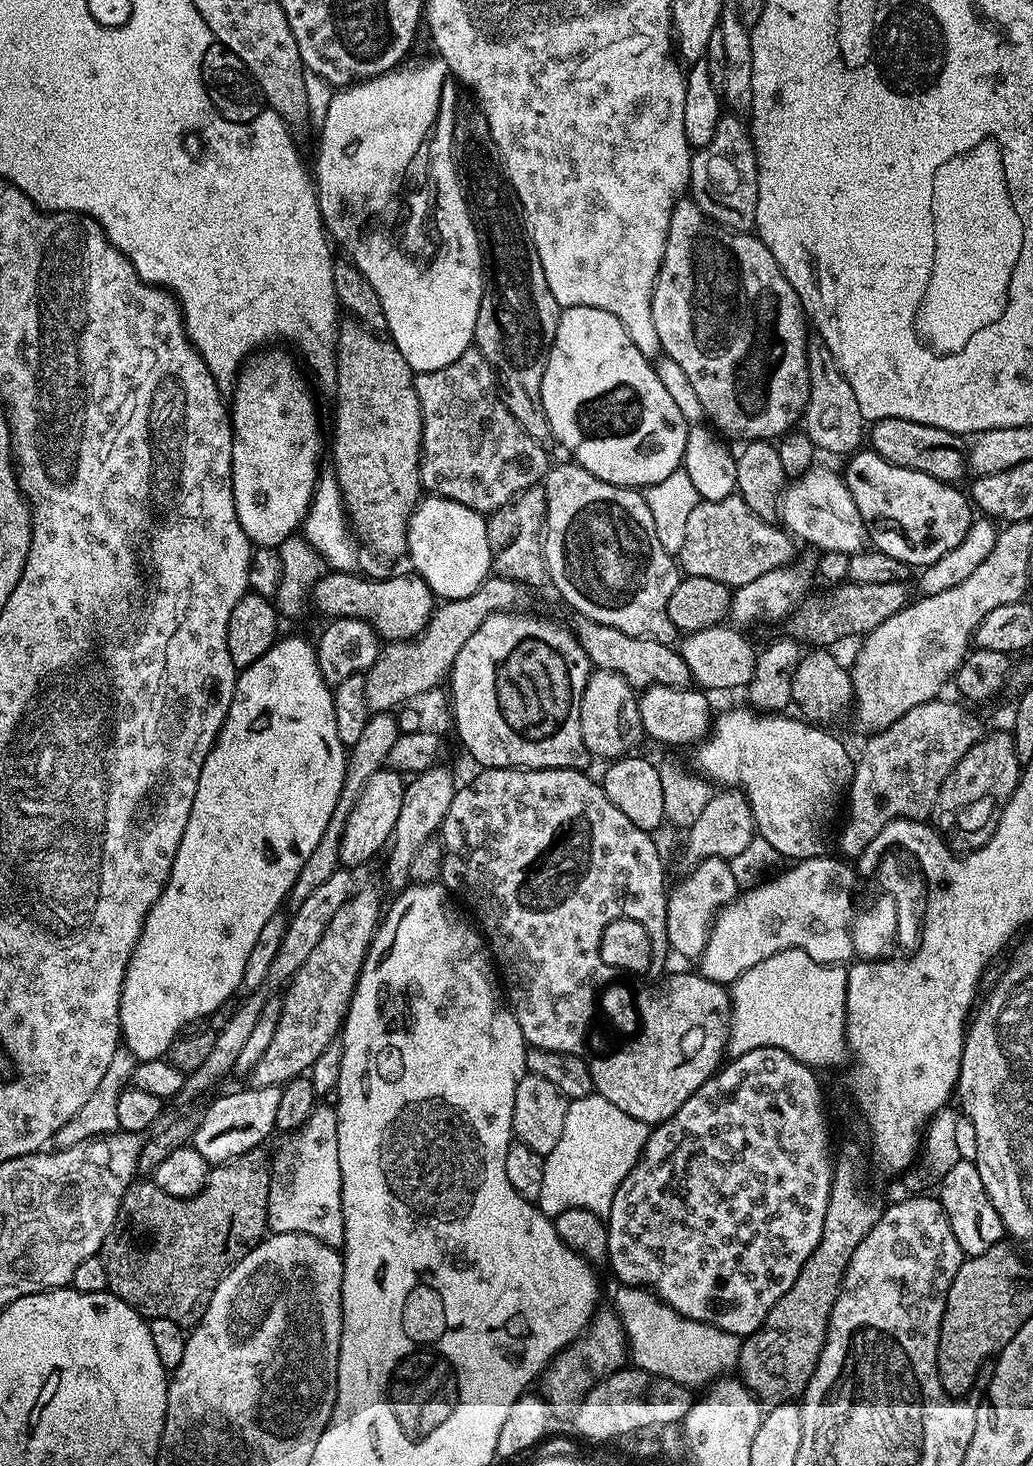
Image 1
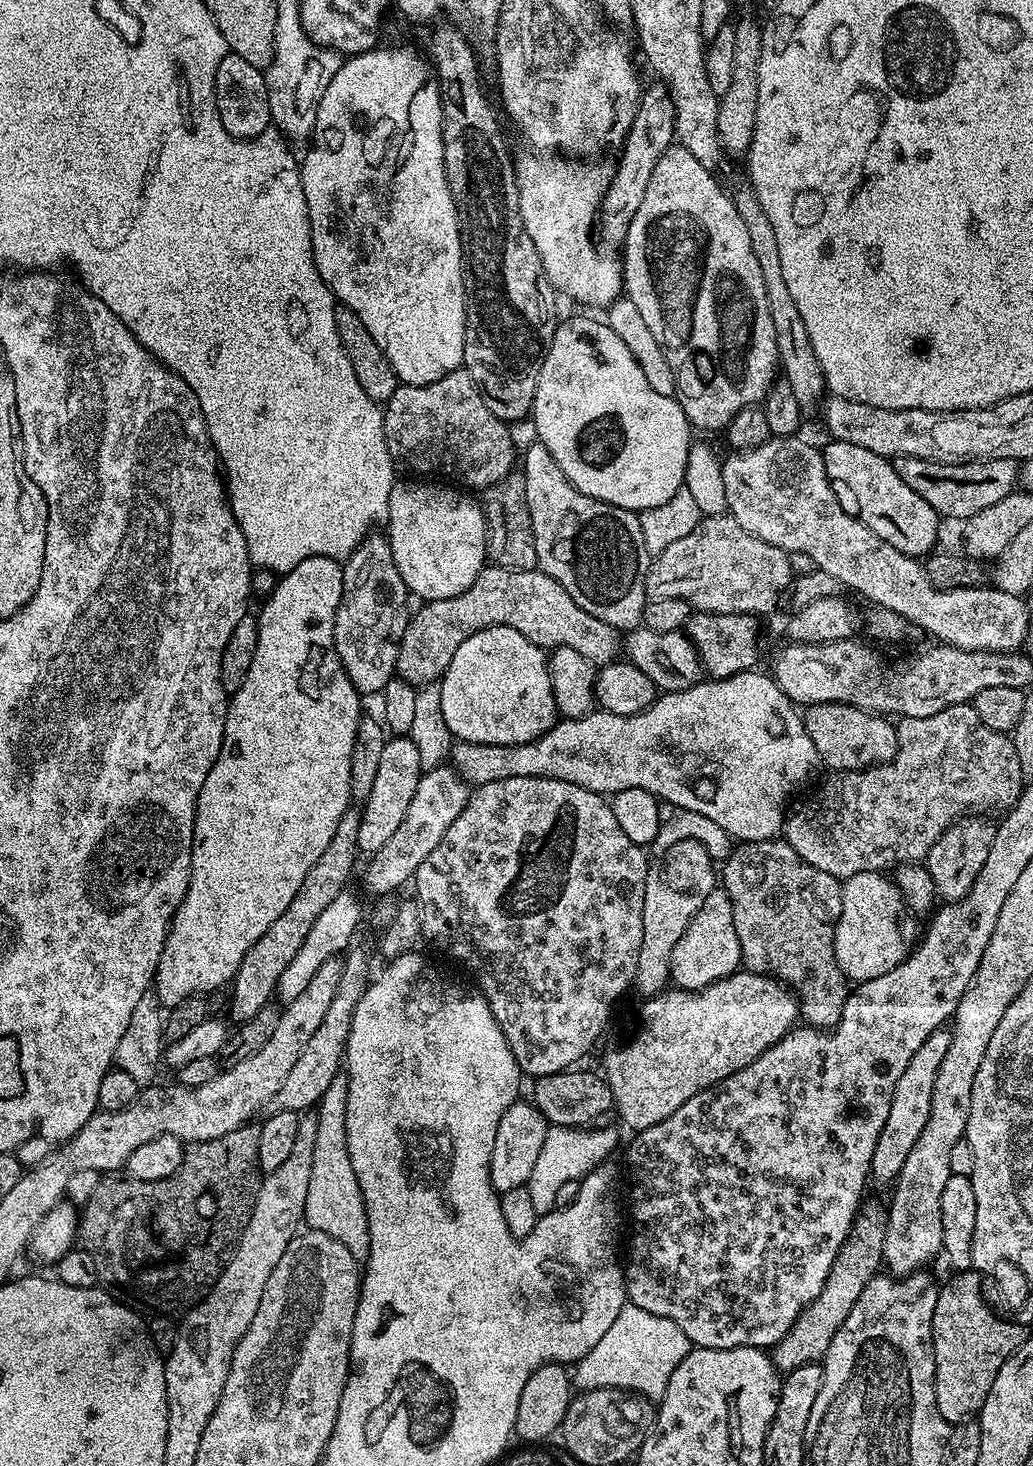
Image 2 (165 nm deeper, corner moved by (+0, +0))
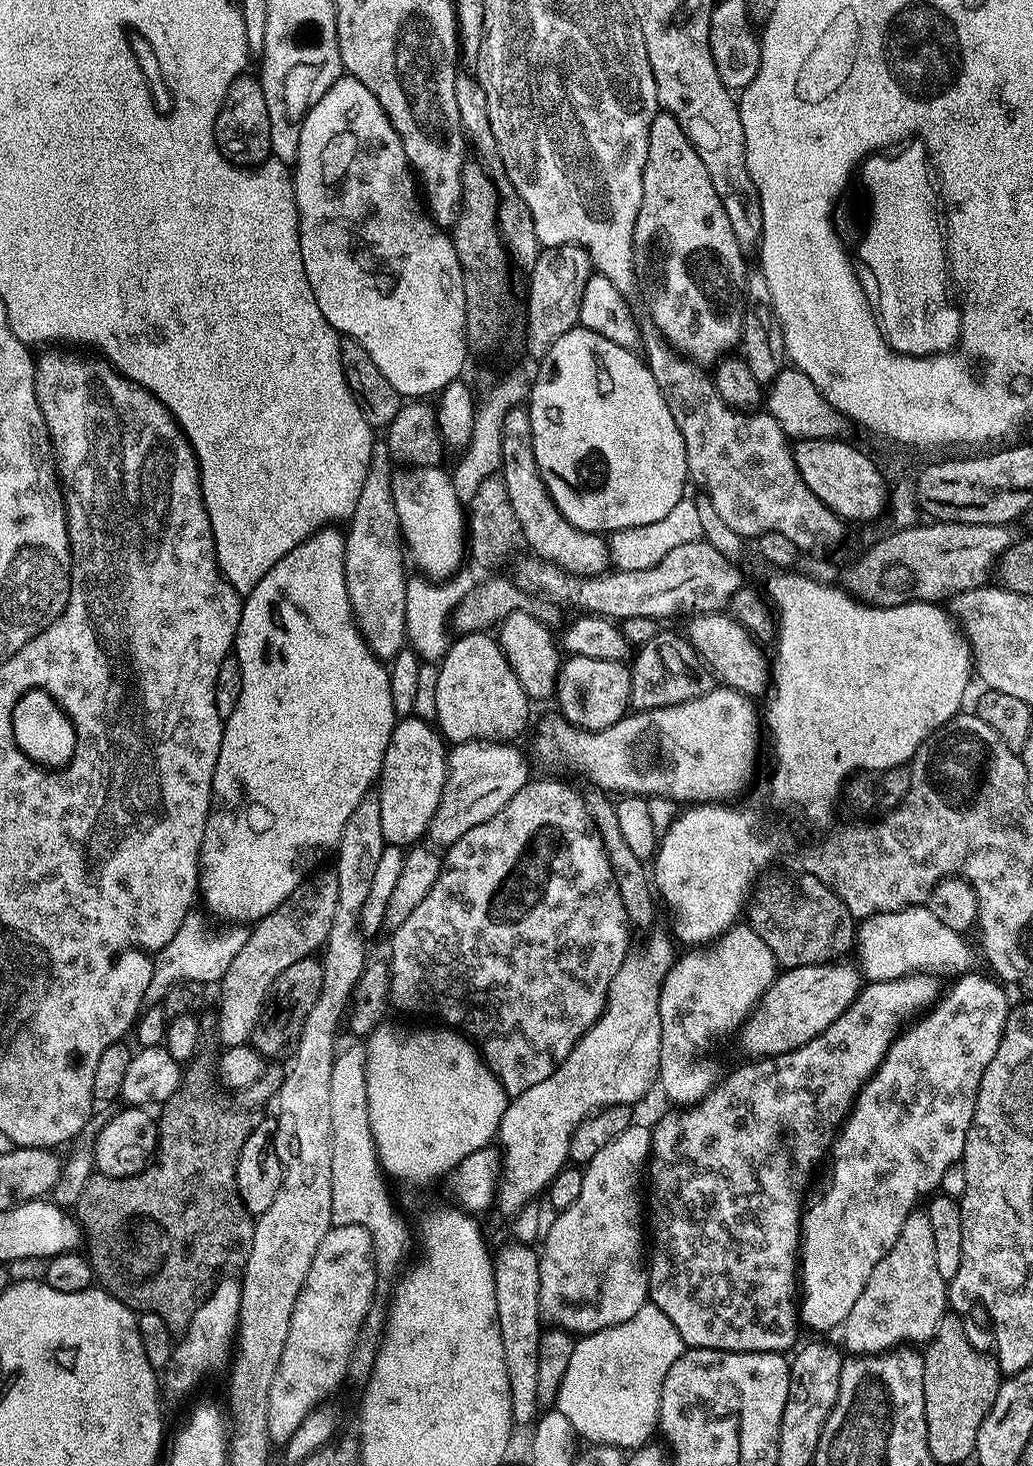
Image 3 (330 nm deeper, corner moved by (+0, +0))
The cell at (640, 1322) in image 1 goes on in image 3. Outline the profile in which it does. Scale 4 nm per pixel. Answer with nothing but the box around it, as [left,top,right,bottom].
[554,1304,685,1445]

